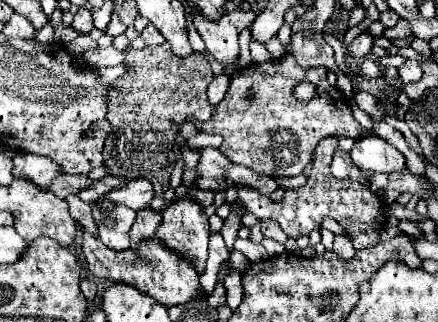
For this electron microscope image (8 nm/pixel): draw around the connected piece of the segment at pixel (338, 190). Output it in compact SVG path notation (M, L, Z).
M329 137L329 139L321 141L317 145L315 153L313 153L307 183L303 187L287 191L283 195L281 203L273 203L267 195L261 195L261 193L253 191L253 187L249 187L249 185L237 185L239 201L257 219L279 221L281 229L291 239L299 239L301 235L309 235L313 229L321 227L321 221L325 217L333 217L335 221L341 223L343 229L347 229L355 249L365 249L365 247L377 245L379 243L379 231L385 225L383 201L379 199L377 193L371 193L369 187L363 187L363 185L359 185L357 181L351 181L351 179L335 179L331 175L329 165L331 165L331 159L333 159L333 153L337 151L337 147L339 147L339 139Z

